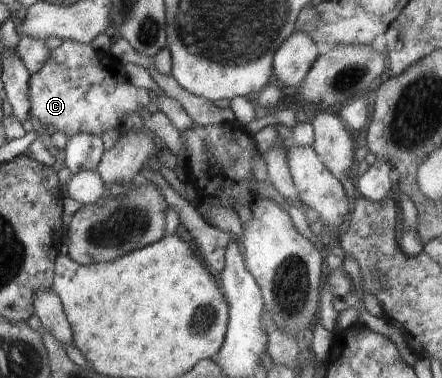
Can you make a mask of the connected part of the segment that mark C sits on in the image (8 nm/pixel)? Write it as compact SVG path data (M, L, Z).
M65 40L59 47L53 49L49 60L30 75L30 107L33 118L39 120L46 131L60 130L67 137L78 132L98 134L119 127L120 117L125 113L140 113L139 109L155 99L155 94L145 89L134 87L129 81L124 64L110 52L93 49L91 44L81 44L74 40Z

